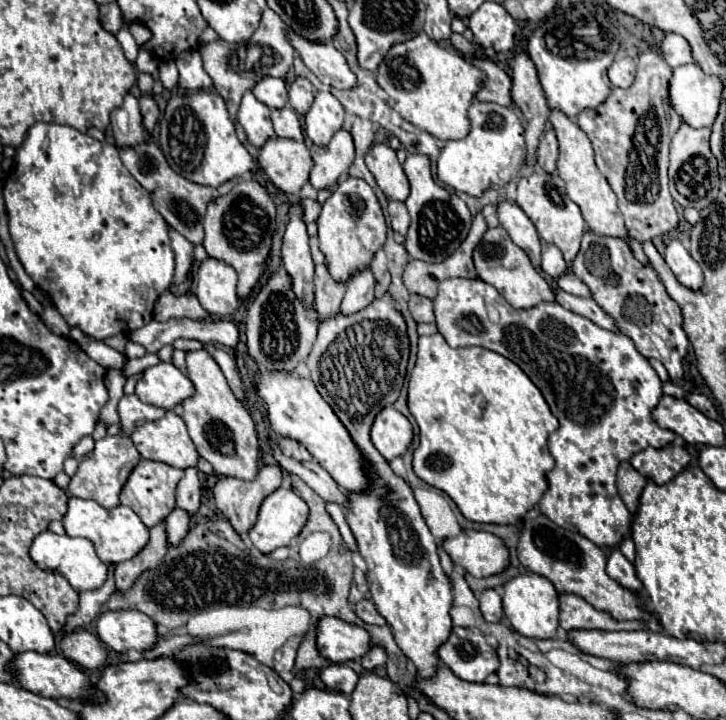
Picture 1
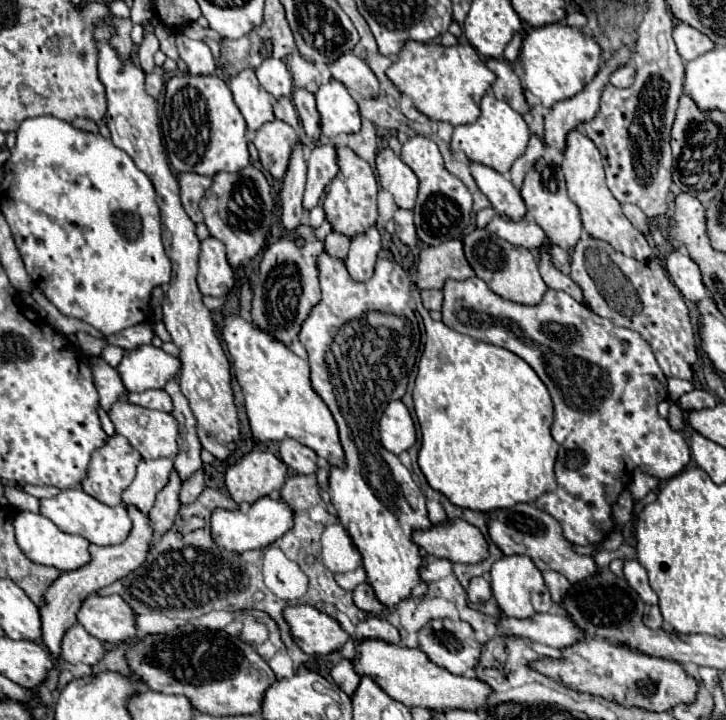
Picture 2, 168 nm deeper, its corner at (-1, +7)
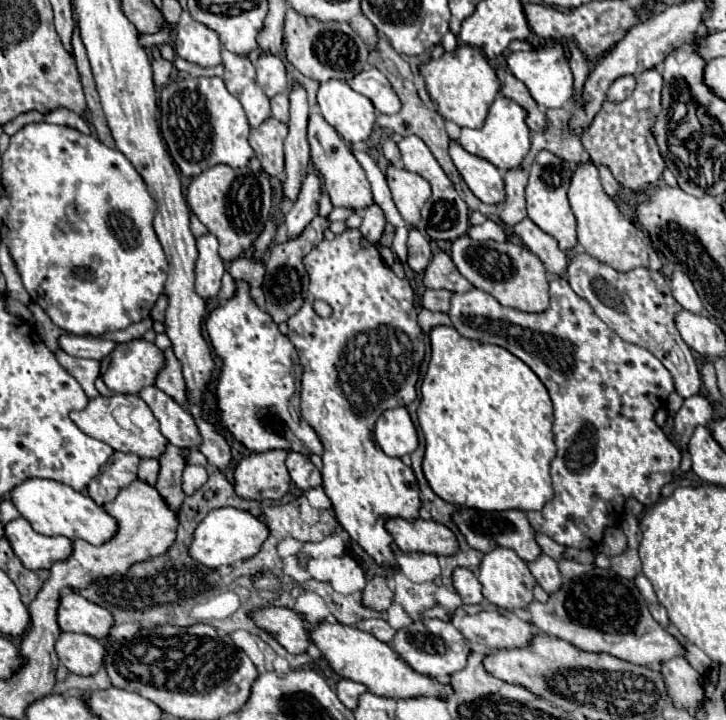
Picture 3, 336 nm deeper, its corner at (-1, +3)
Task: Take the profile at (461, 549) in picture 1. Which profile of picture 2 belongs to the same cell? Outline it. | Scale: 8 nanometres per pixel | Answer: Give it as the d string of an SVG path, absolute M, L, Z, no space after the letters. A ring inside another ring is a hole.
M447 519L429 531L415 531L413 541L435 557L445 557L453 563L481 563L489 557L485 535L463 519Z

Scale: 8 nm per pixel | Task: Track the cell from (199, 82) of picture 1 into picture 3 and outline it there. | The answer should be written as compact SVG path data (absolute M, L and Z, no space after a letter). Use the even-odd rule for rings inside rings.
M183 11L181 21L175 27L175 53L201 67L215 67L221 63L221 41L215 31L203 27L203 23L191 19Z

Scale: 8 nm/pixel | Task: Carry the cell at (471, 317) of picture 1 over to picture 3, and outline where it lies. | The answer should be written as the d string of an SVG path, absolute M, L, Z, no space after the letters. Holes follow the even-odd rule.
M565 277L551 281L551 305L541 315L503 307L493 295L473 287L467 293L453 295L449 317L453 327L463 337L501 345L527 363L551 395L555 409L553 433L557 445L557 453L549 469L553 499L541 511L527 513L527 519L535 531L549 535L553 541L565 547L595 549L603 539L603 531L613 521L619 521L627 499L637 499L643 505L653 505L659 501L663 485L671 483L673 471L681 463L681 453L653 421L653 415L661 405L661 397L665 401L675 391L671 373L655 355L617 337L615 331L611 331L593 313L587 299L579 297L571 289Z

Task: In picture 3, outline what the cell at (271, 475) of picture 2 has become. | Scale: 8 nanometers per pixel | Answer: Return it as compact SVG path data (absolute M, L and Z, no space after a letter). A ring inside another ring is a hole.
M287 451L253 453L245 457L235 469L235 493L243 499L255 501L281 499L291 487L285 459Z

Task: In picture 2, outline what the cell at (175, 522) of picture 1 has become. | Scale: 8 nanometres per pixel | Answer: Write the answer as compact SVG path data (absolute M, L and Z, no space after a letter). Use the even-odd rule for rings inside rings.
M197 471L191 479L187 479L181 487L181 495L179 495L179 501L181 505L187 505L187 503L195 503L195 499L201 495L203 491L203 471Z

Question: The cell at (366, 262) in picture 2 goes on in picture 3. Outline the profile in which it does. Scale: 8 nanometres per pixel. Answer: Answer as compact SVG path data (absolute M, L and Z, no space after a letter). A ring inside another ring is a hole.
M377 203L365 207L363 209L363 225L361 225L361 233L363 233L365 241L367 243L377 243L381 239L385 223L387 223L385 213Z

